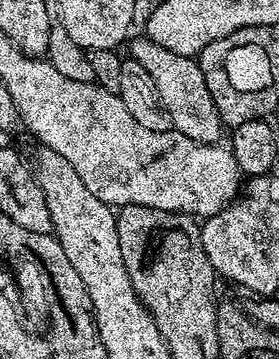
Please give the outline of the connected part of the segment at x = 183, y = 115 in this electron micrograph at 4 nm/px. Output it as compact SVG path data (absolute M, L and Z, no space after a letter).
M146 36L134 38L132 37L129 42L129 47L131 46L130 57L135 58L137 64L141 64L141 68L145 68L145 72L149 72L159 93L159 103L165 108L165 112L169 112L169 120L173 129L189 136L189 140L194 142L218 143L222 139L219 137L223 133L225 134L225 127L217 112L217 104L213 104L213 96L209 96L209 84L205 84L205 76L201 72L198 61L192 56L181 56L177 52L169 52L169 48L161 48L161 44L157 44Z

